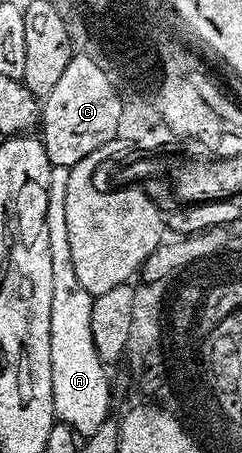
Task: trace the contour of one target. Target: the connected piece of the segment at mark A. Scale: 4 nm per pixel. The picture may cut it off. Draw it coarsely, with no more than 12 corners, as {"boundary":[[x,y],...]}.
{"boundary":[[53,167],[46,229],[57,420],[87,437],[110,417],[90,337],[94,297],[70,257],[67,167]]}

